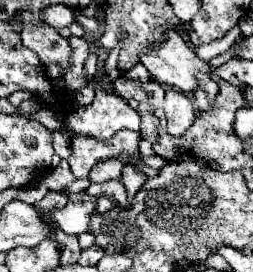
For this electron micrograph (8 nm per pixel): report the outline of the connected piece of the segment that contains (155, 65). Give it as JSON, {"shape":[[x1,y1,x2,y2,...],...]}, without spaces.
{"shape":[[174,28,166,30,166,40,160,44,160,48,142,52,140,62,156,82,182,90,186,94,196,88,196,72,214,72,208,62,200,60,194,54,194,50,184,42,182,34]]}

